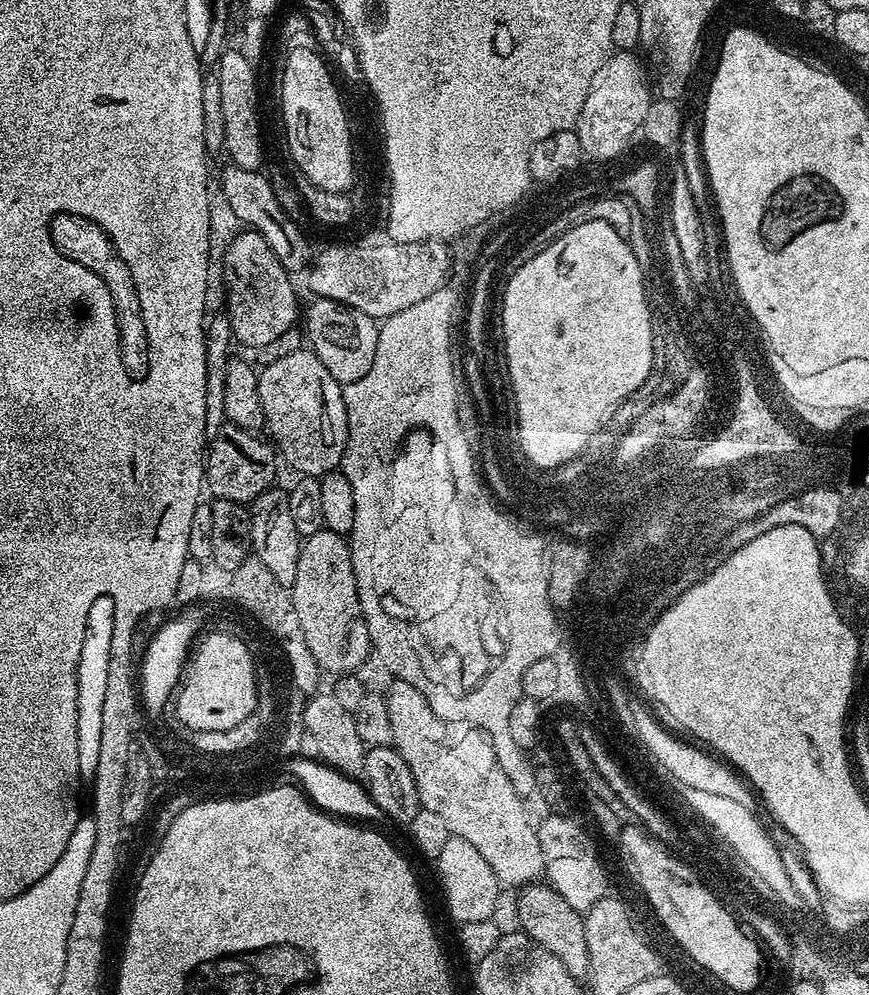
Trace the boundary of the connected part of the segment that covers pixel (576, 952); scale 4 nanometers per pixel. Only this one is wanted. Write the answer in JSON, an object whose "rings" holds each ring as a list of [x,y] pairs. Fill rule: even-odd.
{"rings":[[[544,882],[525,884],[519,889],[520,897],[516,900],[516,912],[520,915],[519,927],[524,935],[537,944],[550,950],[570,975],[584,978],[591,969],[591,955],[588,953],[584,916],[556,893],[556,889]],[[545,884],[545,885],[544,885]]]}

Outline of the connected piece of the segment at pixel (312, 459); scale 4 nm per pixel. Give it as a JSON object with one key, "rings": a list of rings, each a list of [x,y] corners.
{"rings":[[[303,350],[287,355],[276,362],[265,364],[259,369],[258,394],[262,398],[262,410],[267,431],[272,431],[271,439],[279,455],[288,459],[292,468],[305,477],[321,477],[327,472],[339,469],[340,459],[348,444],[348,411],[344,405],[344,389],[322,364],[312,350]]]}

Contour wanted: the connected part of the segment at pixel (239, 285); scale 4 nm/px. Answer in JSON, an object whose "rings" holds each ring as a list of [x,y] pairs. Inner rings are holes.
{"rings":[[[240,230],[228,244],[224,252],[224,288],[228,291],[228,309],[226,315],[232,322],[232,335],[251,350],[260,349],[268,342],[278,338],[287,328],[293,327],[296,320],[296,292],[292,289],[293,277],[288,269],[276,257],[274,250],[263,237],[251,230]]]}

